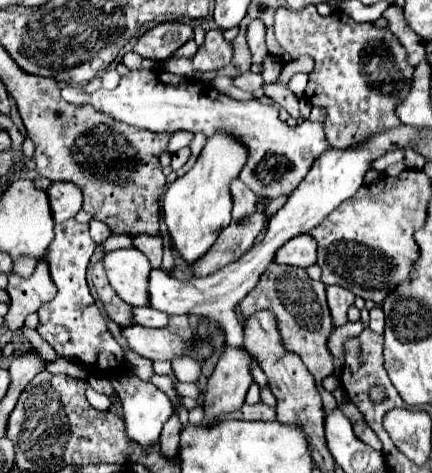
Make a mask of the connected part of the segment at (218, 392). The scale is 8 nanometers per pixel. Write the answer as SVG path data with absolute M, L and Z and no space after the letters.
M225 347L223 357L215 365L203 395L205 417L203 423L215 423L221 415L239 409L245 401L247 389L253 383L253 359L245 349Z

